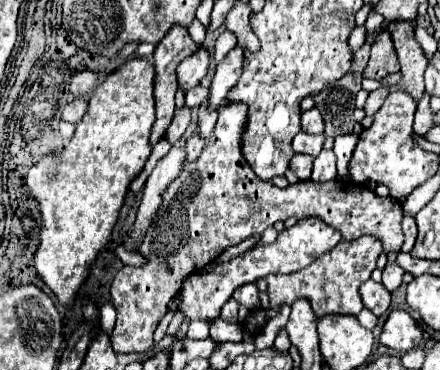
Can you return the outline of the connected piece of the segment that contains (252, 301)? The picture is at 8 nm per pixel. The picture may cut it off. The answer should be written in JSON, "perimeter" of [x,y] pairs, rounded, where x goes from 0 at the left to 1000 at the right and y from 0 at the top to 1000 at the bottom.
{"perimeter":[[[555,768],[555,773],[545,773],[545,778],[532,789],[527,805],[532,805],[541,822],[559,827],[568,843],[591,832],[591,805],[586,805],[586,778],[582,778],[582,768]]]}

